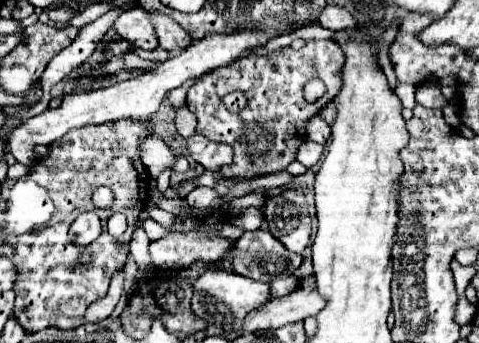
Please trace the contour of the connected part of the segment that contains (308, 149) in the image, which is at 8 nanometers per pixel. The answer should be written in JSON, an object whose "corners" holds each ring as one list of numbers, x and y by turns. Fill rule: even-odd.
{"corners":[[306,140,306,142,300,146,300,150,296,152,296,154,298,154,296,158,298,158,306,168,314,168,314,166,318,164,322,152,324,152,324,146,320,146,320,144,312,142,312,140]]}

